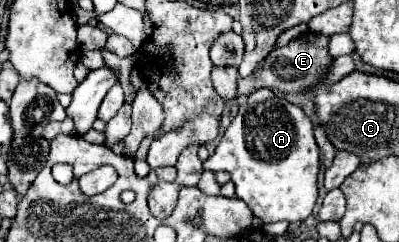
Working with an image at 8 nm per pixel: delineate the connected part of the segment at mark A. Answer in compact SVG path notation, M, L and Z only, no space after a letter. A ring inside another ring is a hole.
M256 89L240 105L238 115L222 135L204 169L224 169L232 175L236 197L242 199L262 223L304 221L317 201L320 151L312 135L312 123L306 113L274 95L270 89Z

